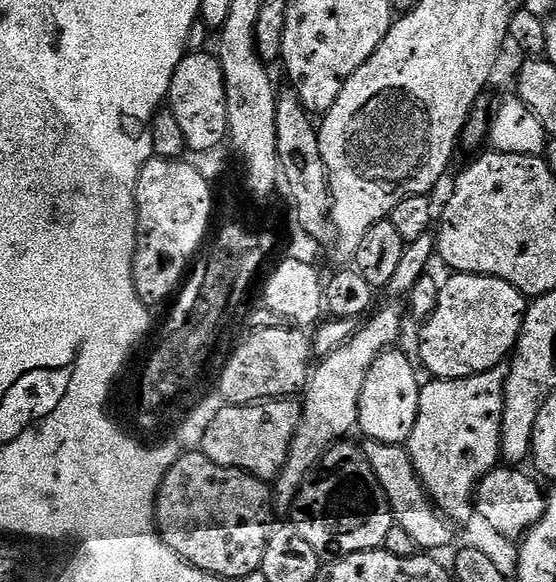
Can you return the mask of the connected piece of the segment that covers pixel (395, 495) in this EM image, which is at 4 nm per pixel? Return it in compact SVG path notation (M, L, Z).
M364 439L361 447L369 466L373 466L375 480L381 482L385 490L396 525L412 536L416 549L435 550L431 548L449 547L455 540L455 524L432 502L428 489L419 481L419 468L411 461L414 460L412 453L398 444L369 439Z

